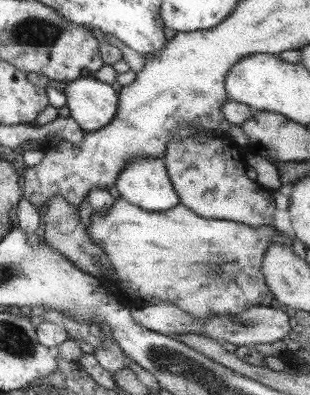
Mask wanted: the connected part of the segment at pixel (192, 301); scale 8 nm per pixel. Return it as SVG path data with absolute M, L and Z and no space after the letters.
M122 196L117 200L114 200L114 204L110 206L110 210L106 210L104 214L96 214L92 212L91 223L86 230L88 237L94 245L102 248L102 251L106 252L108 259L110 259L110 276L100 276L100 282L105 284L106 288L110 289L116 298L121 299L122 305L126 305L130 308L145 307L148 305L157 305L161 302L170 302L176 307L190 313L190 315L198 319L208 319L212 315L218 317L226 317L226 315L236 315L246 309L250 309L252 306L262 306L262 284L266 288L266 278L264 270L261 268L261 263L264 261L266 250L269 250L272 242L278 242L282 246L292 246L292 239L278 233L278 229L274 225L262 225L262 226L250 226L248 223L237 223L232 219L213 219L202 218L201 215L194 213L189 207L179 203L174 206L173 209L164 210L164 212L150 212L144 210L142 207L134 206L134 203L126 201Z

